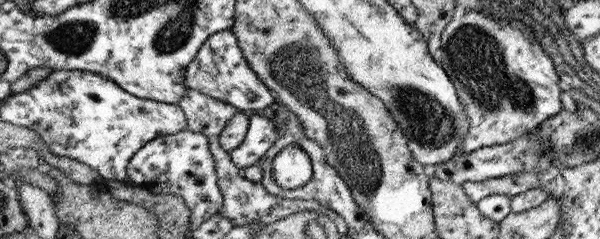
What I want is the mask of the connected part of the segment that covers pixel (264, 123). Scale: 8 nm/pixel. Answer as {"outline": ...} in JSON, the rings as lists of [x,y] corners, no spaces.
{"outline":[[[254,114],[250,117],[243,142],[229,154],[239,168],[247,168],[261,160],[279,136],[277,125],[267,117],[267,114]]]}

